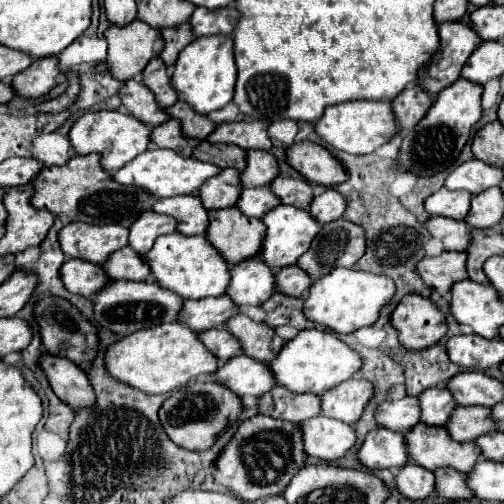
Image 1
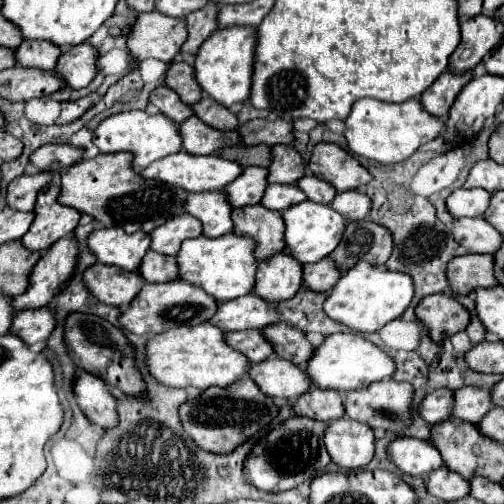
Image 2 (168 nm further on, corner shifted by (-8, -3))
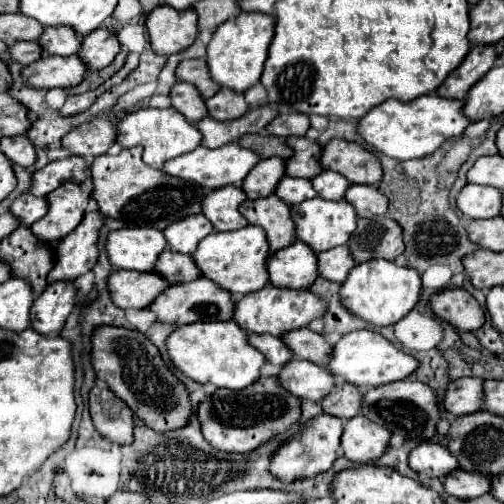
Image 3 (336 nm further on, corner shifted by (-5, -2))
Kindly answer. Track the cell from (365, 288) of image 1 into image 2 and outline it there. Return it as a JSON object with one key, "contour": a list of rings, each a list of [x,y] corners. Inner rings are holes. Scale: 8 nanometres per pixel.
{"contour":[[[360,262],[340,276],[336,286],[324,300],[324,312],[328,318],[348,326],[354,332],[376,332],[384,324],[402,316],[402,312],[408,308],[412,300],[412,294],[414,286],[408,274],[390,272],[384,266],[372,266],[368,262]]]}

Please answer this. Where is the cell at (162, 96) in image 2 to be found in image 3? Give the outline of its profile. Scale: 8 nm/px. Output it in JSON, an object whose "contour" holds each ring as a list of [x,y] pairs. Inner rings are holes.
{"contour":[[[177,81],[171,89],[171,99],[173,99],[173,107],[181,111],[189,123],[197,123],[203,117],[207,117],[205,99],[201,99],[201,93],[191,83]]]}

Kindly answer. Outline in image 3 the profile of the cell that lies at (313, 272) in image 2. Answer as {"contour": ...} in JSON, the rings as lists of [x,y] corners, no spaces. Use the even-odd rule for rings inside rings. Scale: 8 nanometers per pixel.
{"contour":[[[347,245],[333,247],[329,251],[319,253],[319,275],[329,279],[329,281],[343,283],[353,267],[355,267],[355,261],[349,255]]]}

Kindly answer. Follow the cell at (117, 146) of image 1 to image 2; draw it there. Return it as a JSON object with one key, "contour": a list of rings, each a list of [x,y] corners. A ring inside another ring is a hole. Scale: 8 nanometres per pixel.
{"contour":[[[128,110],[128,112],[118,112],[118,114],[104,118],[98,124],[98,128],[94,130],[92,142],[98,146],[100,152],[132,152],[134,154],[132,168],[136,172],[140,172],[150,162],[178,152],[182,140],[178,134],[178,126],[164,114],[148,114],[144,110]]]}

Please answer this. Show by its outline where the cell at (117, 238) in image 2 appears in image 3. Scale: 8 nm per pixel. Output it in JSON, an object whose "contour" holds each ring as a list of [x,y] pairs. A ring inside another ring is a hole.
{"contour":[[[131,227],[109,233],[107,255],[113,267],[133,271],[153,271],[157,257],[169,249],[163,231],[155,227]]]}

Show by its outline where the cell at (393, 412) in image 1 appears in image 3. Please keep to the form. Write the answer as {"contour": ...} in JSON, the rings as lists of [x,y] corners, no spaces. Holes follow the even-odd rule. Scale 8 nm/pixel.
{"contour":[[[465,377],[455,379],[445,395],[443,407],[453,415],[465,415],[481,411],[483,405],[483,379]]]}

